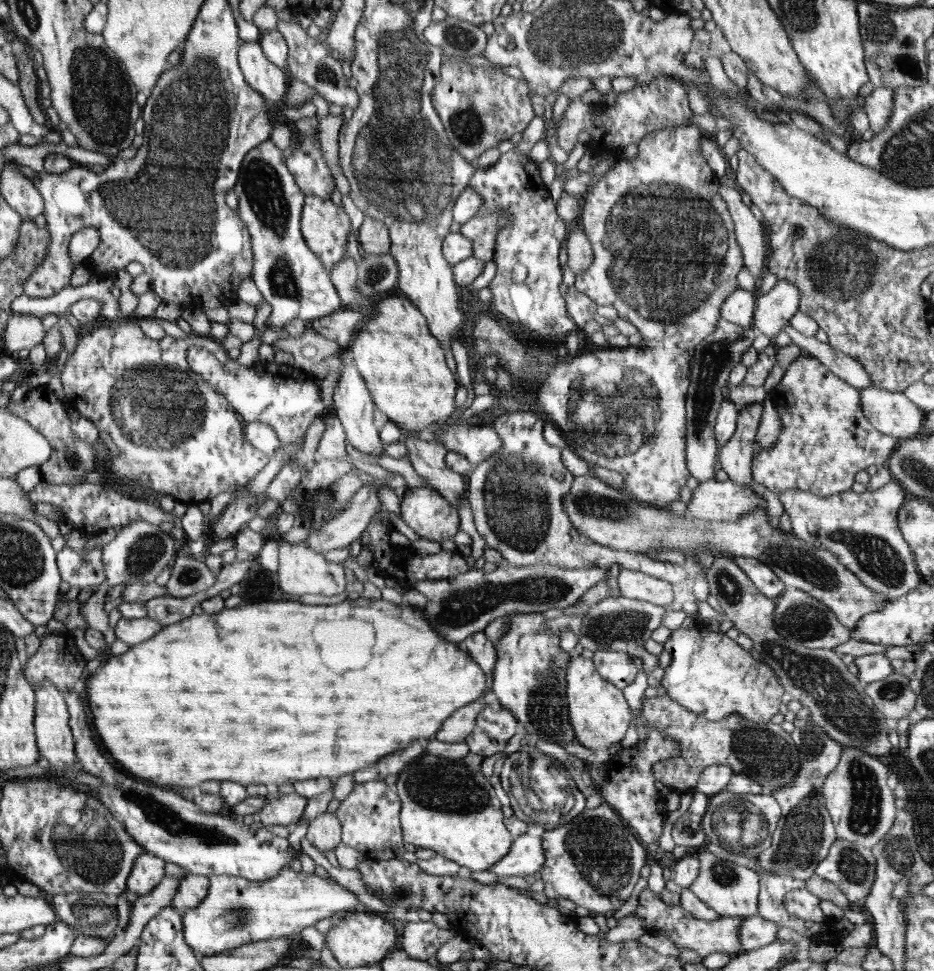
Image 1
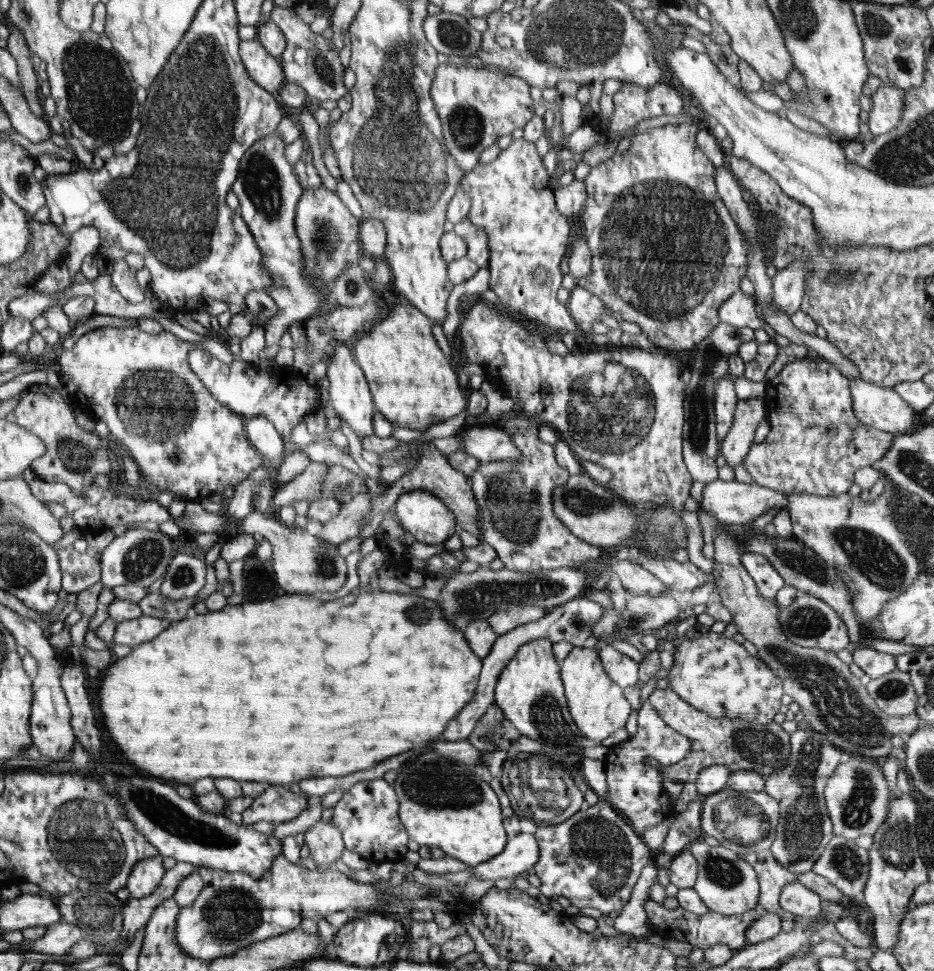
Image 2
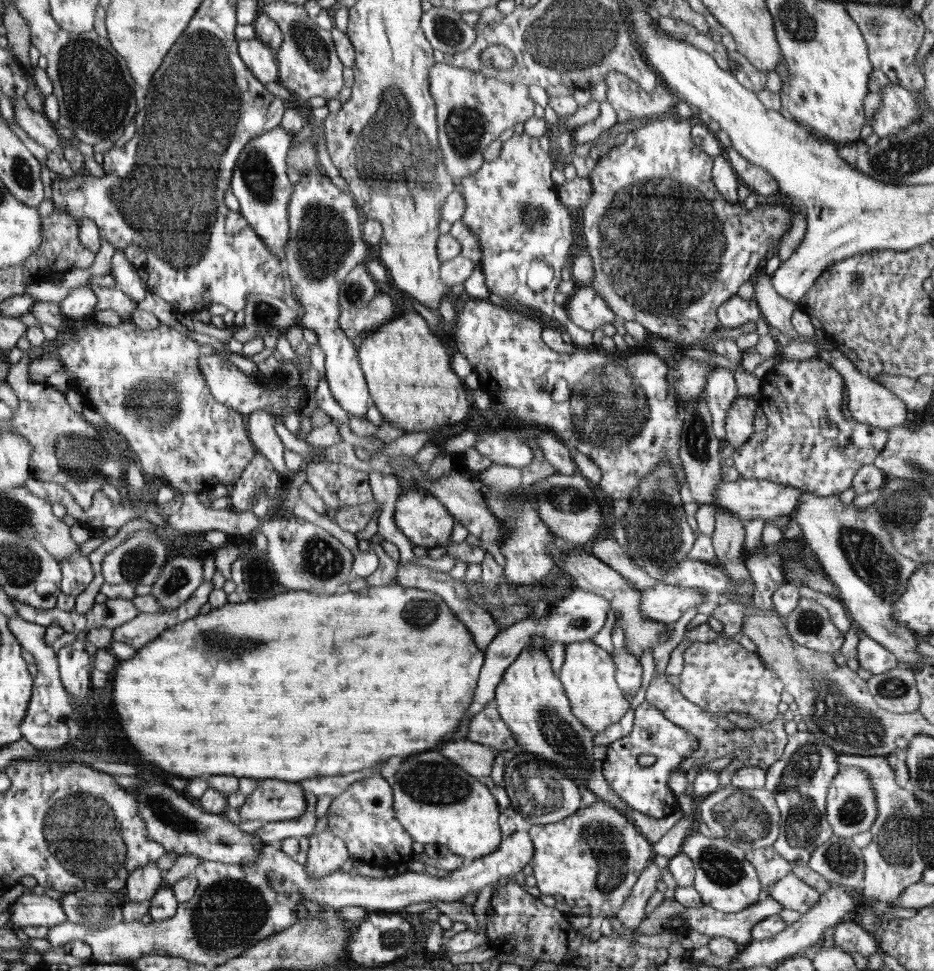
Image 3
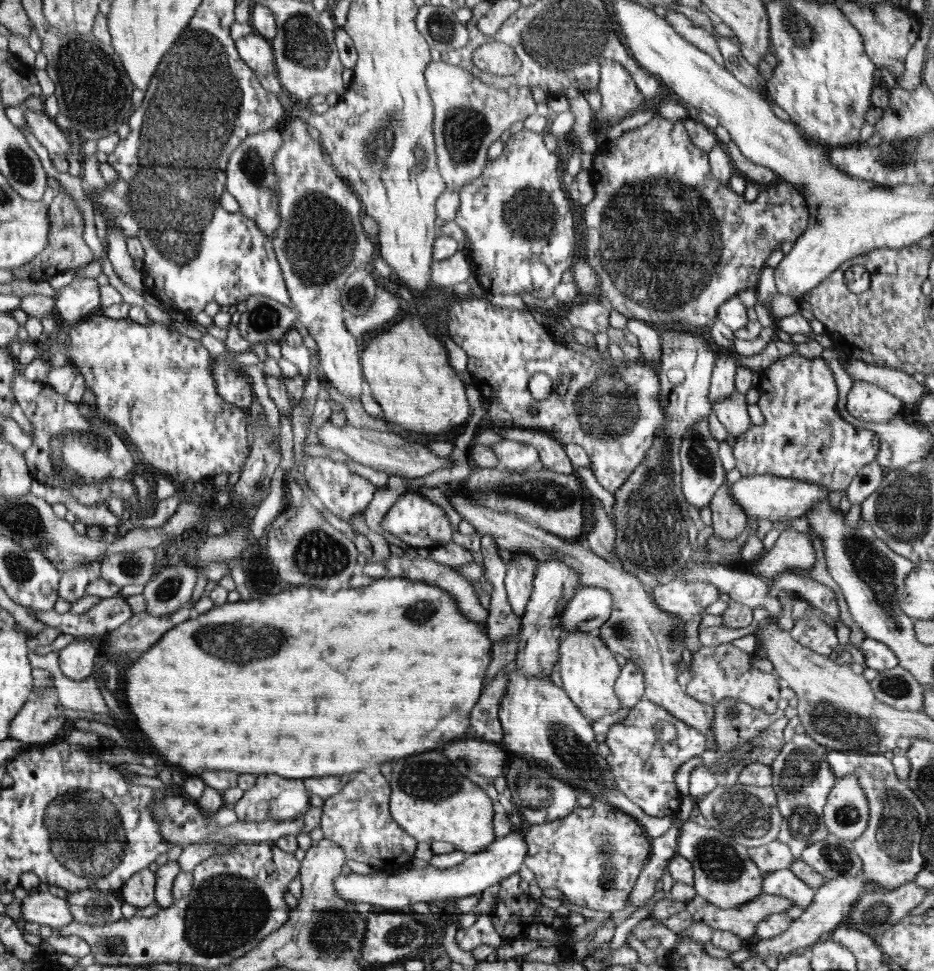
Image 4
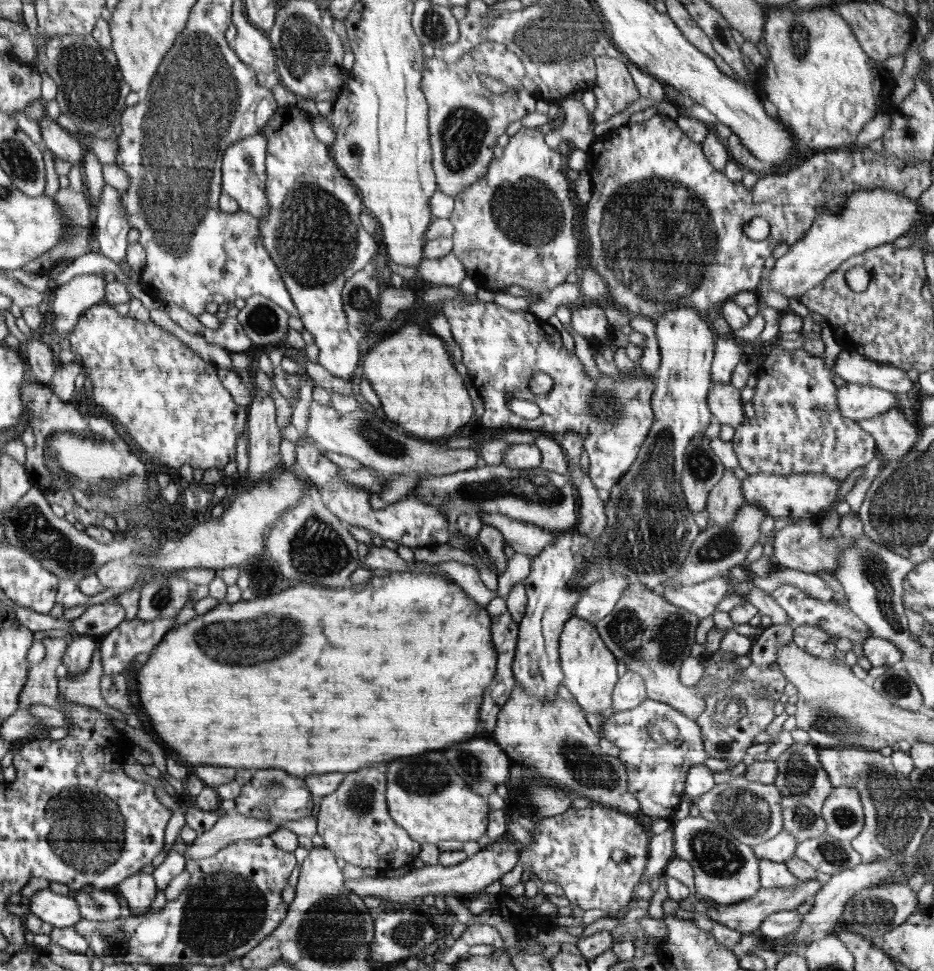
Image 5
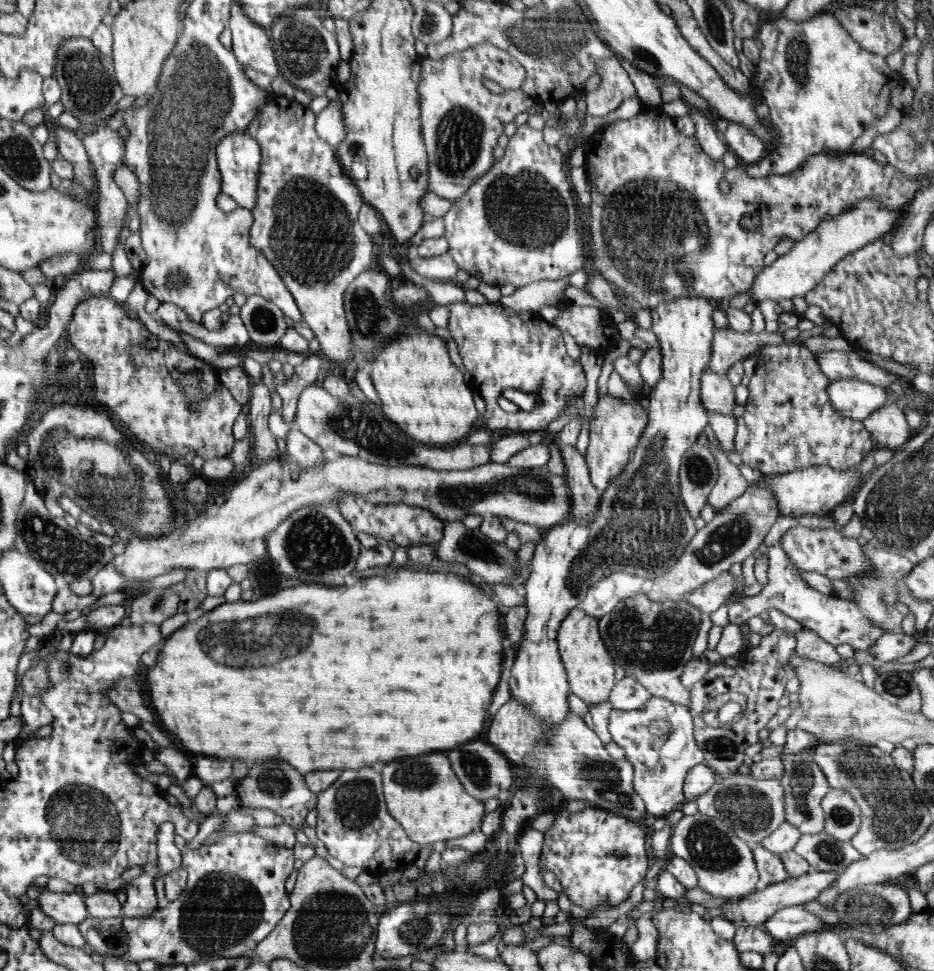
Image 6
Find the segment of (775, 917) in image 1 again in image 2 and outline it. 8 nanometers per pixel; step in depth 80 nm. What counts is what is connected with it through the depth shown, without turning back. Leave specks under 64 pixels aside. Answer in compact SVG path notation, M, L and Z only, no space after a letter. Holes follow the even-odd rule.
M768 848L761 851L745 853L743 859L754 867L759 880L758 906L768 913L781 916L779 896L782 887L790 881L796 880L797 875L782 866Z

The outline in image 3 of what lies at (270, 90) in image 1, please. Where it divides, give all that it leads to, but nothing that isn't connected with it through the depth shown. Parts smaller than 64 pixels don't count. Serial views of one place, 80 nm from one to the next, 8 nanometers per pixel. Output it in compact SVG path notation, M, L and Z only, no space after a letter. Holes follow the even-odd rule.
M259 39L242 40L240 43L241 60L253 72L261 84L278 81L278 68L272 49Z

